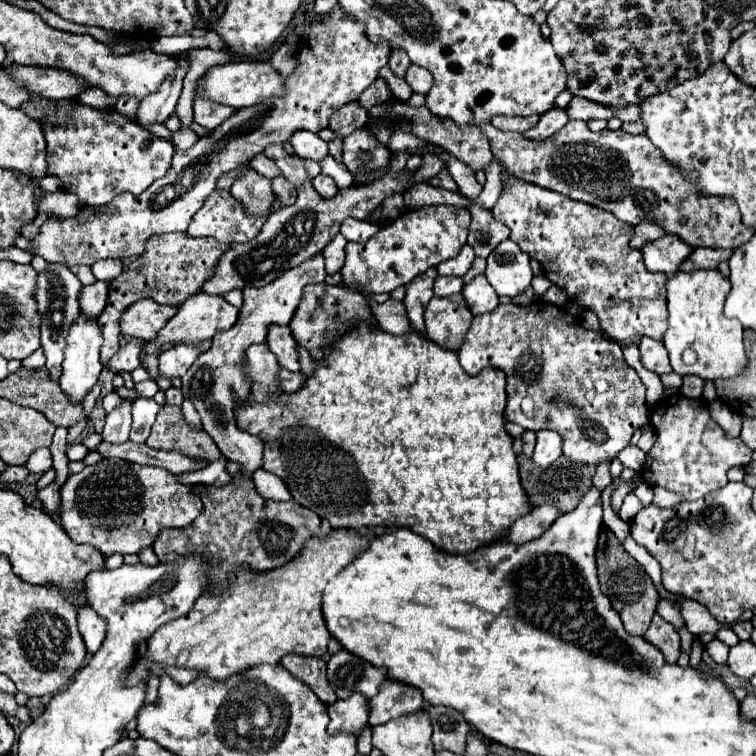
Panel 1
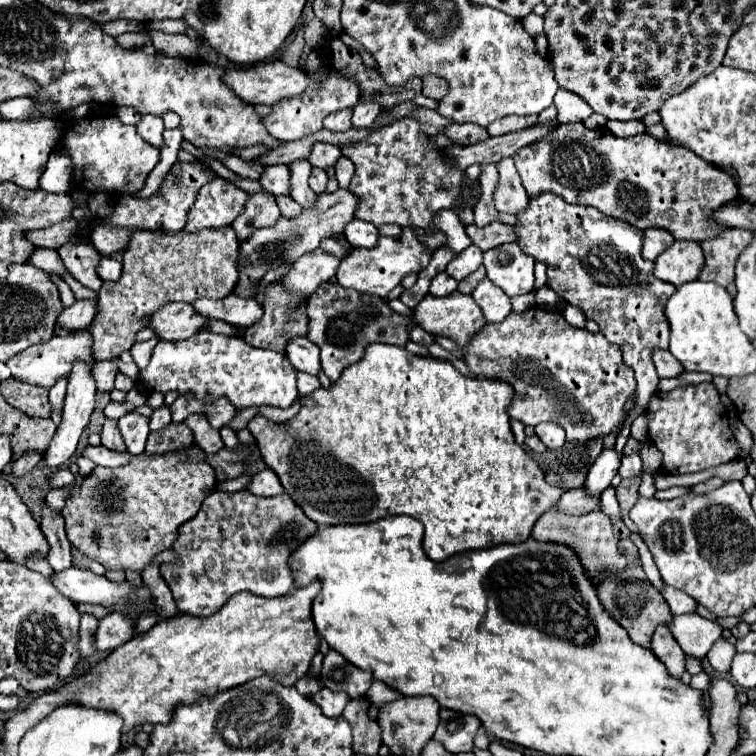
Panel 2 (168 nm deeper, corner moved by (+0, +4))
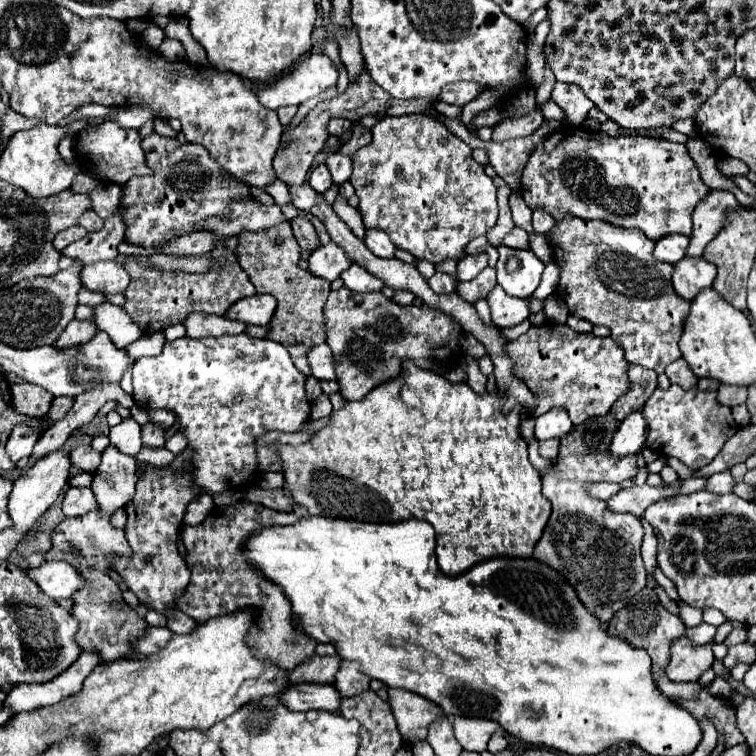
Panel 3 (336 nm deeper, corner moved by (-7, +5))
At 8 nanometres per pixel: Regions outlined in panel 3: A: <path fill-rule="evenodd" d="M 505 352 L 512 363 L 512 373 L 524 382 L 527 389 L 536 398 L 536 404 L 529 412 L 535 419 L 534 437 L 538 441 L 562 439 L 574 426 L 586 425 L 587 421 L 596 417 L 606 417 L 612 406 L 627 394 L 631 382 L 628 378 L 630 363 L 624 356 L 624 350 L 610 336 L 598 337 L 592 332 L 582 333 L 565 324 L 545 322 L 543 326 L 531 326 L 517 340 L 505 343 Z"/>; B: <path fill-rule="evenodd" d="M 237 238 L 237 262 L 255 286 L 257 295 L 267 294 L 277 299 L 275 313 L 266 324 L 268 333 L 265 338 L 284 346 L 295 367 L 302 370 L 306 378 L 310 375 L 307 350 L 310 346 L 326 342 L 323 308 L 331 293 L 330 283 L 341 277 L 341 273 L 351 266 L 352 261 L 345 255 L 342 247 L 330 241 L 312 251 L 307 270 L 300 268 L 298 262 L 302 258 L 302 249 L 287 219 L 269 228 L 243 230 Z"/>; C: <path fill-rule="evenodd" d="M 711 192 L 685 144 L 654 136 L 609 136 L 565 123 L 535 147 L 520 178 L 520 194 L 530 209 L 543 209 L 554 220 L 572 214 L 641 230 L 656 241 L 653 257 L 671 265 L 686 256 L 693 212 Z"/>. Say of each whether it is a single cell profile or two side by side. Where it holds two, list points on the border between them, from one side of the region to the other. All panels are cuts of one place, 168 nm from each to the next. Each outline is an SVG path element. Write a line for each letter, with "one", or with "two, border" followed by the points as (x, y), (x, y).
A: two, border (533, 418), (552, 407), (562, 407), (574, 425)
B: two, border (308, 268), (315, 275), (330, 282)
C: two, border (689, 237), (683, 233), (674, 232), (667, 233), (655, 240)

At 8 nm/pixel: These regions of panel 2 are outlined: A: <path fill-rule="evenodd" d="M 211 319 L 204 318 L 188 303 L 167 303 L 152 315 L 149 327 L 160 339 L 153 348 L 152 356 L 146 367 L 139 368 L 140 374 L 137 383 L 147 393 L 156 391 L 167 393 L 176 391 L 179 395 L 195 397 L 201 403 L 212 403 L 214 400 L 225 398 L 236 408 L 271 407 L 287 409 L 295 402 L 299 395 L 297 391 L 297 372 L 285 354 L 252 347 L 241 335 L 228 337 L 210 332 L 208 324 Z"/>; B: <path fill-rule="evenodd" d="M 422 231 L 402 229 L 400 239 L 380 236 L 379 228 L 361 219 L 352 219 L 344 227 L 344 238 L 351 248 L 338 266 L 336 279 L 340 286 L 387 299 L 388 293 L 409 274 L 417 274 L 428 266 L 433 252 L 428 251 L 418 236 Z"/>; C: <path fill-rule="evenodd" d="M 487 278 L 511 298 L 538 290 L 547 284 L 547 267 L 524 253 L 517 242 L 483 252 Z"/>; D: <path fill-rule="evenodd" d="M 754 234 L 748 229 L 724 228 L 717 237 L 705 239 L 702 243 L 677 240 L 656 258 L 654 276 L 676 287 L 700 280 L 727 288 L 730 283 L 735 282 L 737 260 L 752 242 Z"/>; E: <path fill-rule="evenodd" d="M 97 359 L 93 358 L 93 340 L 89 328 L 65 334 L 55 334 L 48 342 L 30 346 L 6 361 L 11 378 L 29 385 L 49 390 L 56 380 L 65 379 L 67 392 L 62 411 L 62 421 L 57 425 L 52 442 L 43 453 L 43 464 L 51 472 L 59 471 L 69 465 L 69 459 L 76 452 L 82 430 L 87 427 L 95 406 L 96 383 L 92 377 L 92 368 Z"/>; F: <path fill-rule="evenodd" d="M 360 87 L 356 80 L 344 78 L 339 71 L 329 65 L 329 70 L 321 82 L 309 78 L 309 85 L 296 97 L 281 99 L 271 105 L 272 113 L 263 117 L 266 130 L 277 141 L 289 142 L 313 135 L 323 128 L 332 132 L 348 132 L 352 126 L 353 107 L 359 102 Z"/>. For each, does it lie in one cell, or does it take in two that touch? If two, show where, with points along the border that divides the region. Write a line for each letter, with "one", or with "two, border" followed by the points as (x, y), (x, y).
A: two, border (207, 329), (205, 328), (180, 340), (160, 339)
B: two, border (381, 236), (372, 248), (351, 248)
C: two, border (535, 260), (534, 275), (533, 289)
D: two, border (702, 243), (704, 264), (699, 272), (699, 279)
E: two, border (91, 368), (85, 362), (77, 361), (72, 366), (66, 380)
F: two, border (352, 108), (347, 107), (331, 112), (323, 120), (323, 127)

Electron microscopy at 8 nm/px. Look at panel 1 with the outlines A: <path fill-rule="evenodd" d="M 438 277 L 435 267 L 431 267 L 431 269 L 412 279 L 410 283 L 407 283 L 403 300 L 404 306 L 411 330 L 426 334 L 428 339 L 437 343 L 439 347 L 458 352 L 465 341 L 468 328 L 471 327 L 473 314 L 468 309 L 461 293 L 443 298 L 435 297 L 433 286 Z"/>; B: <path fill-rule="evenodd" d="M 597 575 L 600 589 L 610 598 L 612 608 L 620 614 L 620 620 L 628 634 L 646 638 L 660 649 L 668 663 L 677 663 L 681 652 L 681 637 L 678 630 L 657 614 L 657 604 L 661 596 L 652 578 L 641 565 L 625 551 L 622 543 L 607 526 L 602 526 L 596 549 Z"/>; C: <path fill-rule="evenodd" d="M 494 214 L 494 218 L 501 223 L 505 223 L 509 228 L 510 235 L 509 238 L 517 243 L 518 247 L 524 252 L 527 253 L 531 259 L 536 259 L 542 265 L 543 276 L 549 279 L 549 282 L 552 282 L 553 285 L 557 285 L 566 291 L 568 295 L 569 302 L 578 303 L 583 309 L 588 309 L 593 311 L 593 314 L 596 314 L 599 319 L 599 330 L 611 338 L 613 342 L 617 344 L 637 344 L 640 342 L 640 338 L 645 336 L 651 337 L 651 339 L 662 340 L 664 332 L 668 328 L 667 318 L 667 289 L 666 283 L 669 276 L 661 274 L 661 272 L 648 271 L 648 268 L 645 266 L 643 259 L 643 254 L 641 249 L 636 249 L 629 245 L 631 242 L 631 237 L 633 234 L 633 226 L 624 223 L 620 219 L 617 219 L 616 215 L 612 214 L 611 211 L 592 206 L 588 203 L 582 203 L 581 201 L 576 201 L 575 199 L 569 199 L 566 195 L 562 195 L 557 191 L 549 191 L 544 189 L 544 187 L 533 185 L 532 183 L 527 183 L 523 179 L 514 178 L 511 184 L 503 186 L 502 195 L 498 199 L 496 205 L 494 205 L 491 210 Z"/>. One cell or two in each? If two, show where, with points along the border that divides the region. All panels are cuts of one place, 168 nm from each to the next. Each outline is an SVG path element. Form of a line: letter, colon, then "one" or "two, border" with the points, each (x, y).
A: two, border (434, 297), (423, 310), (422, 316), (426, 333)
B: two, border (656, 614), (651, 618), (643, 636)
C: one

